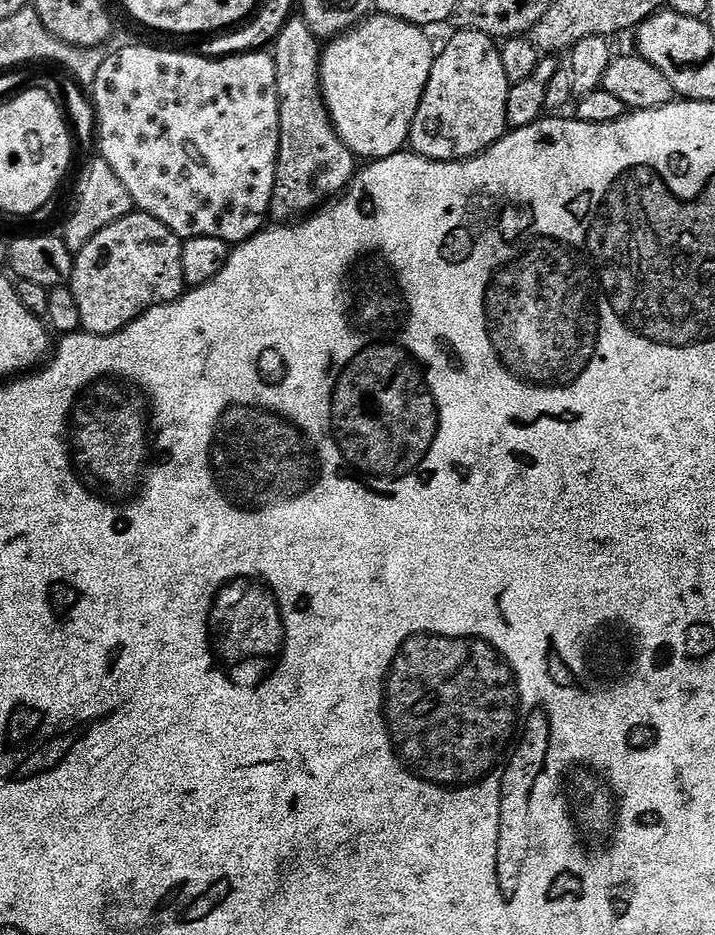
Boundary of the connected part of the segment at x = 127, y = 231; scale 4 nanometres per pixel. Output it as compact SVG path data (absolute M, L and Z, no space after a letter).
M135 211L101 223L75 253L70 287L85 329L114 330L149 307L159 292L176 294L185 287L181 237L151 212Z

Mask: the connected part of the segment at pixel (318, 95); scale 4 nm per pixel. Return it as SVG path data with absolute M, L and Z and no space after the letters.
M296 14L287 19L280 32L275 34L274 41L276 48L273 47L271 53L276 67L280 103L280 149L272 198L286 211L300 211L302 214L313 209L323 196L346 188L357 171L358 160L332 125L332 115L324 105L324 94L320 91L322 44L304 21L303 15Z

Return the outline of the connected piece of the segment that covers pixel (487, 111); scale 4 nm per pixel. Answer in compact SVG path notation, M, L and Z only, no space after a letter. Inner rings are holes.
M466 26L456 32L448 40L444 49L435 53L430 70L430 78L426 82L426 90L422 94L422 102L414 114L410 144L421 155L432 160L451 160L465 156L475 156L489 148L500 139L509 127L508 122L508 90L510 73L503 65L501 45L487 31L476 26Z

